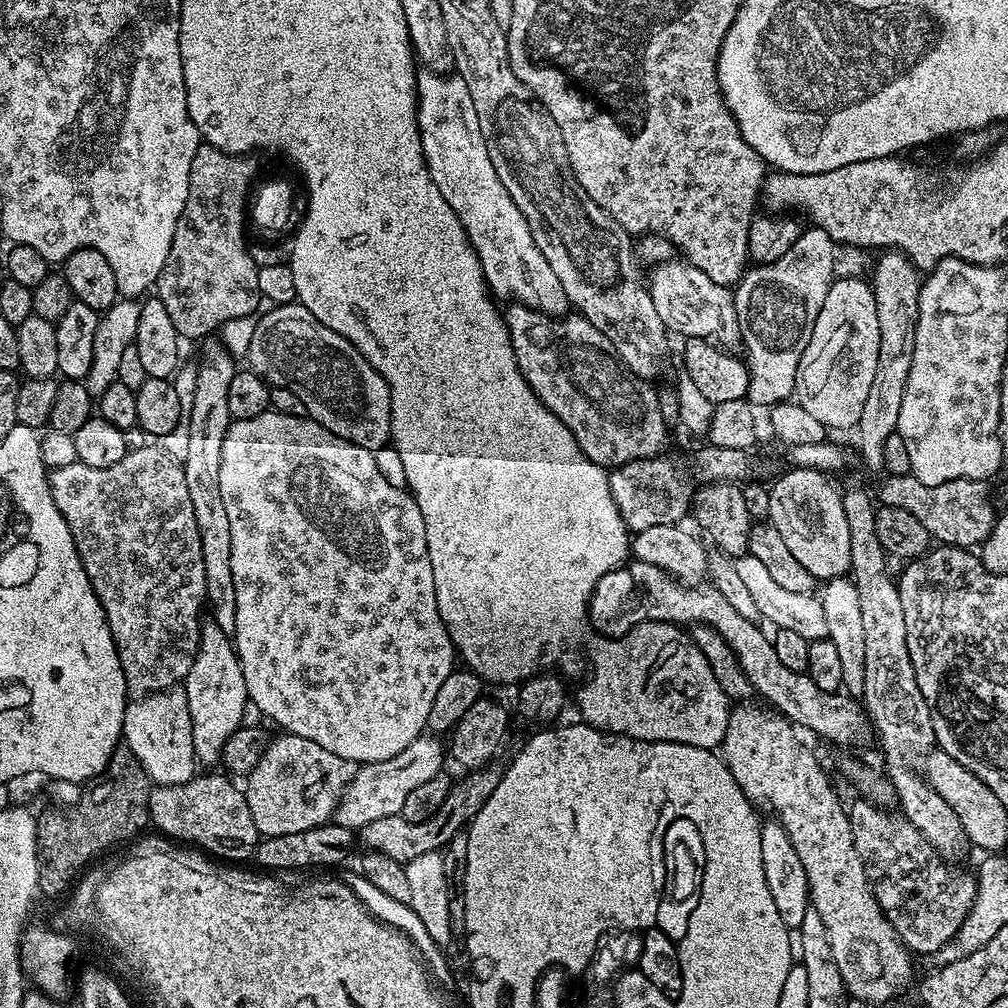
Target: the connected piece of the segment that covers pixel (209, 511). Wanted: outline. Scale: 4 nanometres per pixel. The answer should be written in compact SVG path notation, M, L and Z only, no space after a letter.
M205 343L204 357L196 368L196 385L194 386L194 402L186 413L186 428L188 433L184 436L184 456L182 463L186 474L186 491L190 493L190 502L194 506L194 522L198 522L198 530L202 538L202 566L206 566L206 586L208 587L207 607L212 608L211 619L229 634L235 633L234 626L236 612L238 611L234 599L234 574L230 571L230 522L226 515L226 506L222 503L222 493L218 482L218 469L222 466L222 442L226 440L226 430L232 424L230 414L230 378L238 370L237 363L221 343Z

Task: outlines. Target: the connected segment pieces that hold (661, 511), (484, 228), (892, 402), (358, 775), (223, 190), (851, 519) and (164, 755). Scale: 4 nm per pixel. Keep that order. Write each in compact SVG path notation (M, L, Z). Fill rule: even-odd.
M657 454L650 458L642 458L634 462L626 462L619 468L611 469L608 472L608 485L612 491L614 502L622 514L622 518L627 522L629 529L633 533L642 530L650 530L650 526L666 526L667 524L680 524L683 516L689 515L692 507L692 497L694 495L693 485L688 485L686 477L680 473L680 468L672 460L667 460L667 455Z
M417 71L416 125L430 178L450 210L458 214L482 266L485 284L497 297L509 296L509 301L534 308L545 316L565 315L570 308L566 290L562 290L562 282L558 282L550 262L542 258L542 250L538 250L534 234L530 234L531 226L522 210L514 206L494 170L494 162L490 162L490 154L486 154L478 113L460 75Z
M888 250L876 264L876 269L870 275L874 302L878 310L878 370L874 370L874 382L870 385L870 394L866 397L866 406L862 406L862 418L854 429L856 441L863 467L868 467L872 472L880 472L884 466L884 450L886 438L896 431L898 422L898 410L902 406L902 394L906 388L906 378L912 361L912 350L914 348L914 330L918 322L918 294L922 283L922 276L918 269L912 265L907 256L896 250Z
M421 734L417 740L410 742L410 746L406 746L406 750L402 750L402 754L382 762L359 765L338 802L334 813L335 823L359 830L370 826L370 822L378 822L378 818L401 815L406 806L406 798L415 788L445 771L446 748L436 740L439 739L435 735Z
M201 143L200 148L197 150L197 152L194 154L194 162L190 162L190 194L186 198L186 206L182 210L182 214L178 218L178 222L176 223L176 229L174 230L174 242L170 246L170 254L166 258L166 266L162 266L162 274L156 279L155 285L154 285L154 296L155 299L158 299L162 302L162 306L166 306L166 311L170 314L170 319L174 321L174 330L178 335L181 336L185 341L188 340L200 340L203 341L205 338L203 336L208 336L211 334L212 331L223 329L224 324L226 322L230 322L234 318L242 318L243 316L252 316L253 313L255 313L256 308L256 300L259 301L261 299L260 291L258 290L258 268L256 267L256 263L254 262L254 258L250 258L250 254L248 253L248 246L249 241L247 239L244 240L244 220L246 224L246 201L249 199L250 196L250 190L248 192L248 187L252 184L252 179L256 176L256 159L257 157L252 154L245 154L243 156L231 156L228 152L223 152L222 150L218 150L215 148L213 144L206 144Z
M844 488L844 509L846 522L850 525L850 577L857 586L858 598L861 600L863 629L866 632L866 662L865 662L865 690L862 697L864 711L872 721L875 739L880 739L880 746L884 750L884 764L886 775L892 781L896 791L899 811L905 820L934 846L934 850L945 860L955 861L955 856L964 856L970 851L970 843L966 832L962 828L957 814L946 804L940 794L928 785L925 777L915 772L916 764L912 760L923 761L925 756L937 747L934 734L934 722L930 722L930 706L926 706L926 698L922 698L922 690L918 690L918 678L914 678L914 666L910 662L910 650L906 646L906 617L902 614L902 598L897 581L888 577L889 557L886 555L882 542L878 542L878 534L874 534L874 514L877 505L860 488Z
M179 687L166 692L151 692L140 700L132 700L124 712L122 740L134 758L138 758L153 785L178 786L190 782L197 775L198 761L194 754L188 696Z

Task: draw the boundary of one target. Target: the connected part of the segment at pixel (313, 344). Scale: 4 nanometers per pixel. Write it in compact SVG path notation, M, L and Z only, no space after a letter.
M299 302L277 304L267 310L269 312L264 317L256 320L246 357L247 367L257 372L265 384L293 391L298 400L305 403L307 415L335 436L369 450L387 445L392 434L390 390L382 374L378 374L378 370L374 370L374 366L370 366L370 362L366 362L366 358L362 358L362 354L358 354L358 350L346 342L342 334L334 334L334 330L322 326L322 322L318 322L318 318L314 318L314 314L310 314L310 310Z

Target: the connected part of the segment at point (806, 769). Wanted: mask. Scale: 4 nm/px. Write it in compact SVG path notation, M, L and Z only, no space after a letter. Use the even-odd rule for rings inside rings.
M744 702L739 706L733 707L728 713L728 725L726 726L726 734L724 735L724 743L722 745L722 759L724 765L730 770L730 774L734 774L734 782L736 783L739 795L744 796L748 800L753 800L756 804L765 804L769 808L771 815L779 820L780 825L786 830L786 834L790 838L790 842L794 846L794 850L798 854L798 858L802 862L802 866L806 870L806 878L808 879L808 895L810 897L810 907L816 911L818 918L822 918L822 926L826 926L826 938L830 938L830 951L834 953L834 962L838 962L838 974L842 974L842 982L848 988L849 997L865 1000L868 1004L884 1004L887 1000L892 1000L904 988L904 983L908 980L908 975L912 972L913 953L909 952L905 944L898 938L898 934L894 930L894 926L886 918L884 911L878 906L878 902L874 898L872 888L868 884L866 872L862 866L862 860L858 858L858 850L854 850L854 838L852 837L852 822L849 813L840 805L840 800L836 797L836 792L832 789L832 784L828 781L828 776L824 773L822 765L816 761L816 756L800 741L801 733L797 731L793 723L786 717L781 716L776 710L769 710L767 707L755 708L755 703Z

